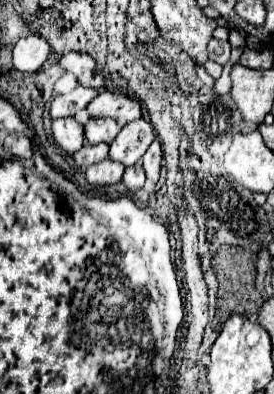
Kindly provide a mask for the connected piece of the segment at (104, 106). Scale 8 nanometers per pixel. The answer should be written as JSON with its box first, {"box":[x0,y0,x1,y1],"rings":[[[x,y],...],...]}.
{"box":[86,89,142,125],"rings":[[[102,89],[86,107],[90,117],[114,117],[120,125],[126,125],[128,121],[136,121],[142,117],[142,105],[138,99],[126,97],[118,91]]]}

